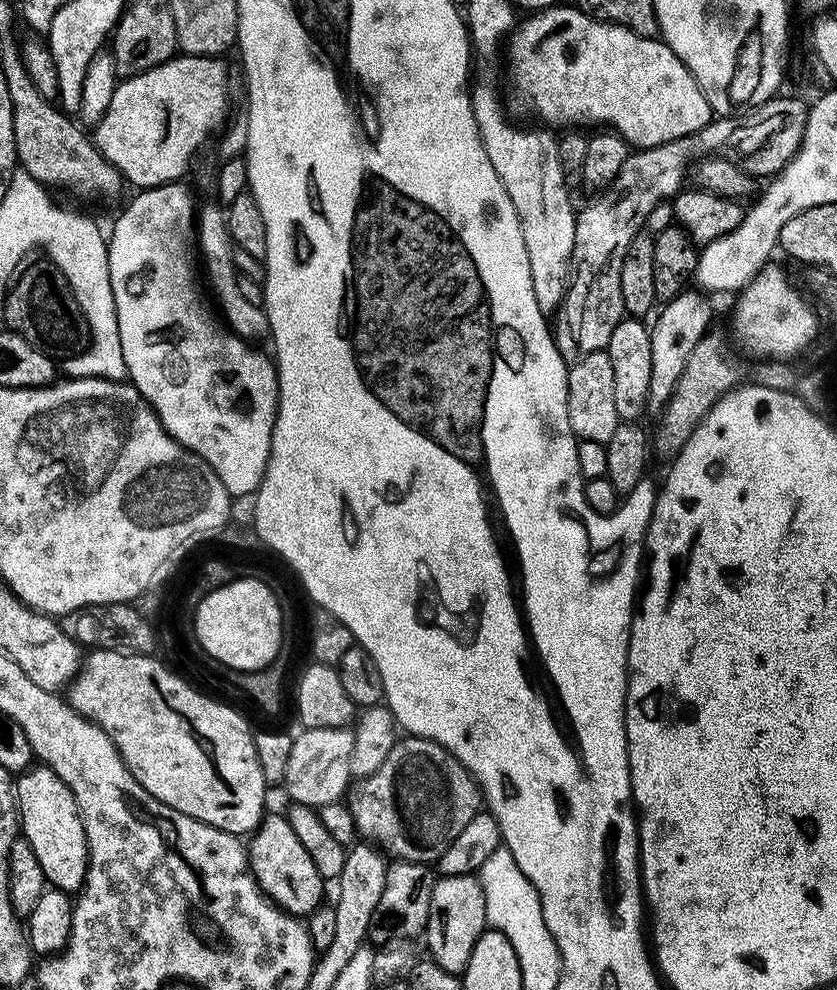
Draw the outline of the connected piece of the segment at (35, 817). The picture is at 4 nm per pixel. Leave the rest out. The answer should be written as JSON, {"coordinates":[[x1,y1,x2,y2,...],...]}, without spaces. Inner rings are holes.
{"coordinates":[[43,766,19,773,14,787,16,807,20,810,20,832,38,857,45,881,69,894,79,893,88,869,88,843,74,794,54,770]]}

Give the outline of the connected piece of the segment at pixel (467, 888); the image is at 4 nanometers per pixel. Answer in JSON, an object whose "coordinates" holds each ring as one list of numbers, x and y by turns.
{"coordinates":[[475,875,440,876,430,894,430,918,426,929,428,936,427,955,442,970,462,974,474,954,474,942,486,931,486,898]]}

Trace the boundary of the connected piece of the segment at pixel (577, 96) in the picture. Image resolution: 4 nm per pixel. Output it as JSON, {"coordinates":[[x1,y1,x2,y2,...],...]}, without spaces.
{"coordinates":[[553,6,529,16,532,16,529,20,521,19,515,29,514,41,516,40,516,49,512,52,512,64,516,67,516,80,520,83,521,94,528,99,529,106,545,120,541,120,545,125,551,126,553,129,568,130,573,126,583,125,582,122,585,120,588,124,607,126,611,131,620,135,629,146,639,150,641,148,662,146,666,142,677,140,683,136,695,136,714,118,710,102,706,102,706,94,698,86,694,74,690,74,690,70,686,70,686,66,680,61,678,54,674,54,674,50,670,50,670,46,665,44,663,39,639,36,634,34,634,30,625,28,622,24,607,24,605,20,595,20,594,17,581,12,579,7,576,6,572,6,572,8]]}

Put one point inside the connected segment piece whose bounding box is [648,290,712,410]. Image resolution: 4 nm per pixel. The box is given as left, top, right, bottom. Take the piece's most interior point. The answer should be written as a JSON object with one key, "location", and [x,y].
{"location":[684,320]}

